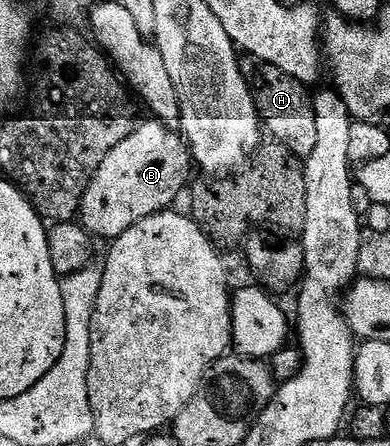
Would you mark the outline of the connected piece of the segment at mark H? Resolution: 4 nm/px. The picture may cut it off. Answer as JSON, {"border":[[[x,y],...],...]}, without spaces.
{"border":[[[242,57],[240,64],[245,83],[253,93],[257,116],[261,119],[268,137],[286,146],[297,158],[302,160],[309,158],[311,152],[315,152],[315,143],[319,141],[315,129],[313,94],[310,87],[304,82],[295,80],[295,76],[287,76],[283,68],[275,68],[275,64],[267,64],[258,58]]]}

